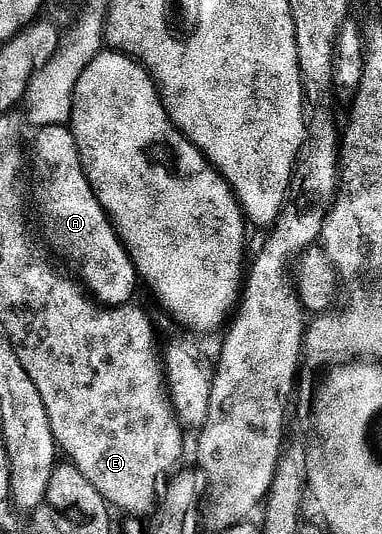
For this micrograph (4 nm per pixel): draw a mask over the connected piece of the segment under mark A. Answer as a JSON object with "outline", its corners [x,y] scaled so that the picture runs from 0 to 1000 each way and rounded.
{"outline":[[[178,234],[120,238],[94,242],[89,253],[94,258],[84,264],[84,339],[94,348],[84,354],[84,369],[94,375],[107,403],[115,404],[115,421],[126,427],[126,451],[136,457],[139,470],[162,487],[188,494],[191,507],[209,517],[207,532],[233,551],[241,547],[264,573],[312,575],[338,569],[353,558],[346,554],[356,549],[356,534],[361,536],[361,513],[346,479],[335,476],[335,468],[325,464],[312,440],[304,438],[304,423],[293,419],[267,380],[257,380],[236,350],[236,335],[225,335],[204,268],[194,260],[186,240]]]}

